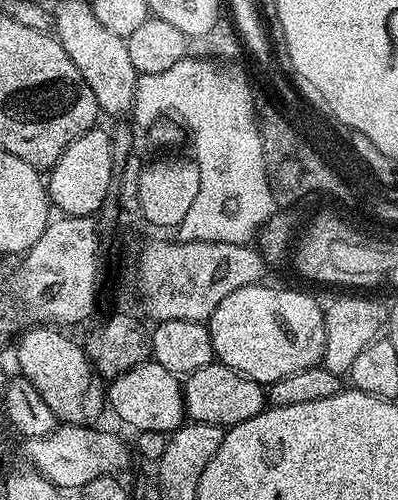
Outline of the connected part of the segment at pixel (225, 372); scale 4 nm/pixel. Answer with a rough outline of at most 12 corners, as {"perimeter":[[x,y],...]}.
{"perimeter":[[215,360],[187,375],[184,413],[227,428],[266,408],[261,383]]}

